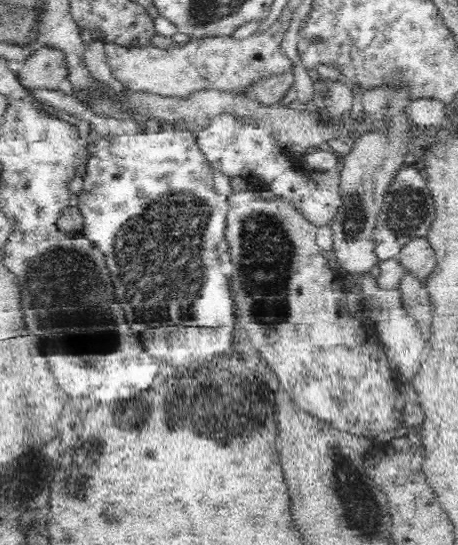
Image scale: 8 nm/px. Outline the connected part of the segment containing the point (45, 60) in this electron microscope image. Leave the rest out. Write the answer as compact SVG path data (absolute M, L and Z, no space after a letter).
M40 46L30 57L27 57L16 72L16 77L27 90L58 89L66 79L68 68L64 52Z

